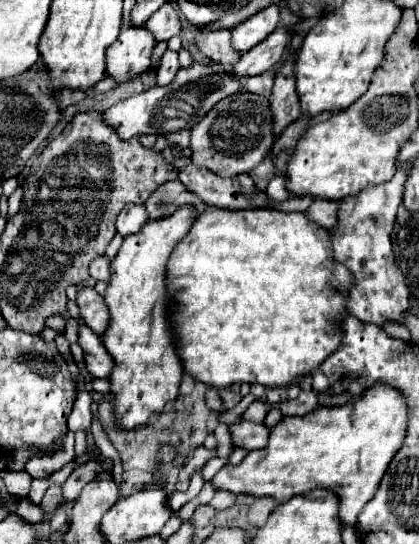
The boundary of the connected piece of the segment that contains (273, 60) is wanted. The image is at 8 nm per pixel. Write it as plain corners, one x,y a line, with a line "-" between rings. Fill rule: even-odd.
276,29
260,45
252,47
248,53
242,53
240,61
236,65
232,65
230,75
234,79
242,79
242,77
262,75
264,71
272,69
280,61
282,51
284,51
286,43
290,41
290,37
292,35
286,29

